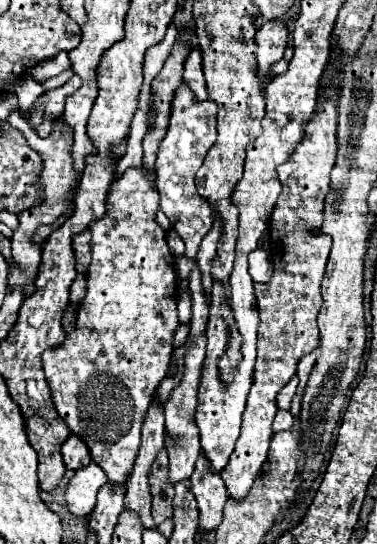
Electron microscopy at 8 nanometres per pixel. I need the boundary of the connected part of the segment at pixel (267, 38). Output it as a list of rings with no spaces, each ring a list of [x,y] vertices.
[[[265,21],[257,31],[257,61],[259,61],[259,81],[261,87],[267,87],[267,73],[275,61],[283,59],[283,51],[287,47],[289,29],[281,21]]]

